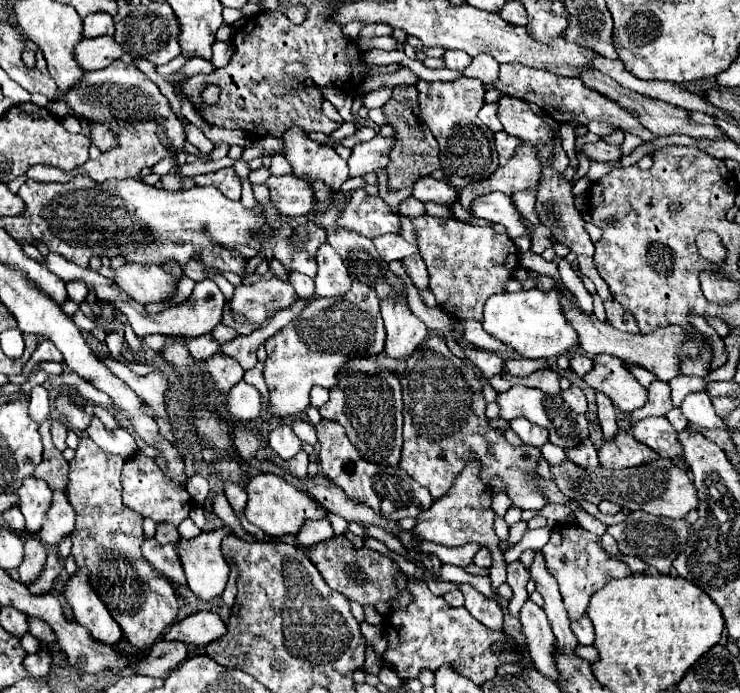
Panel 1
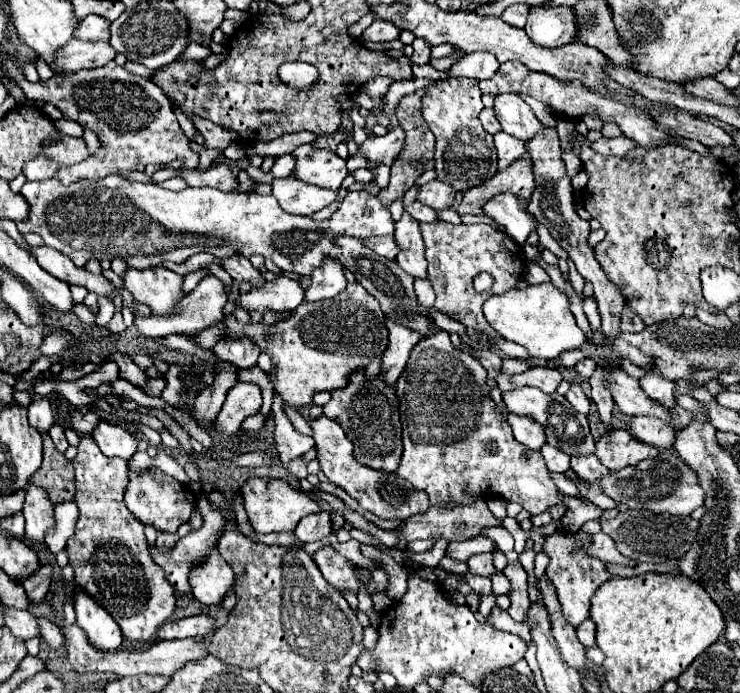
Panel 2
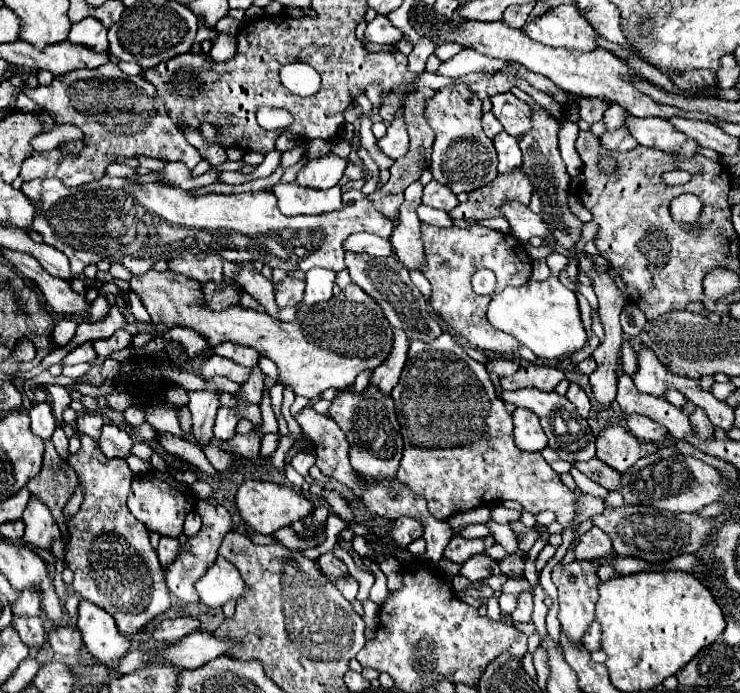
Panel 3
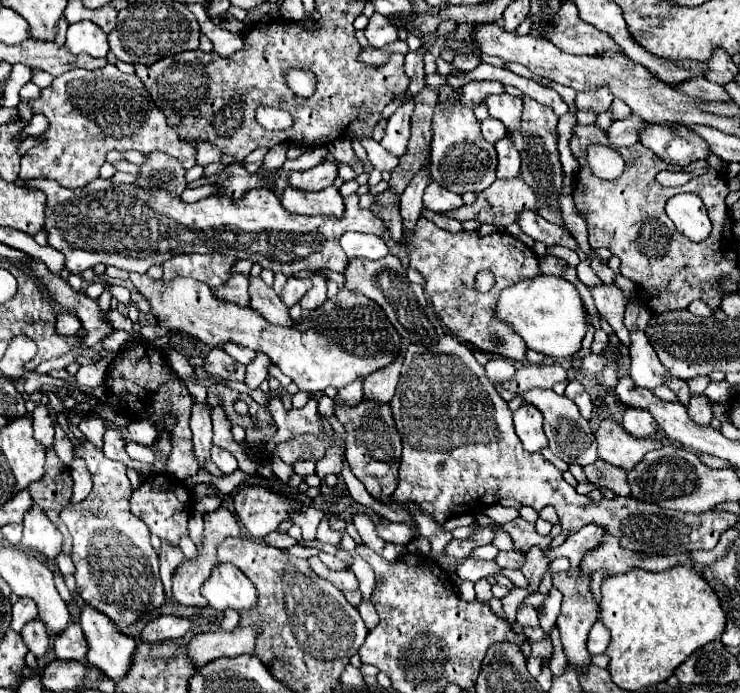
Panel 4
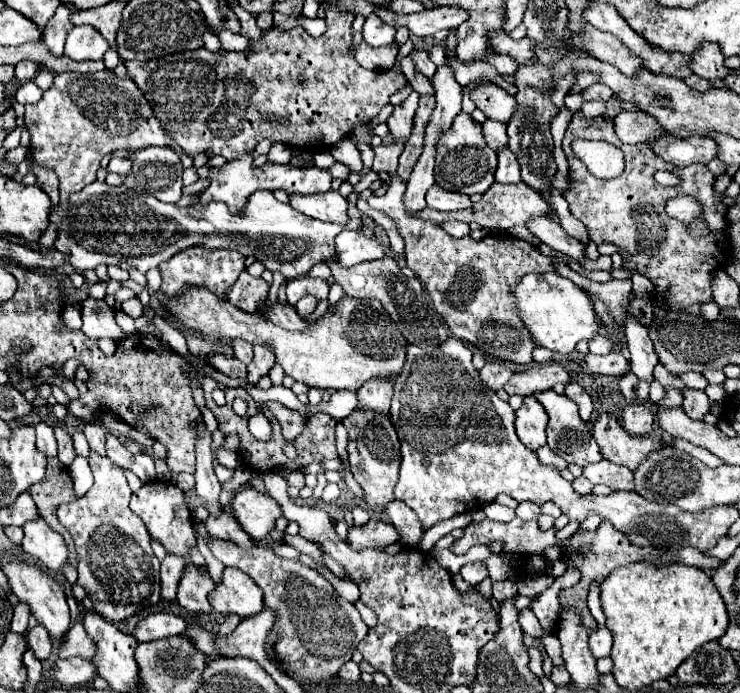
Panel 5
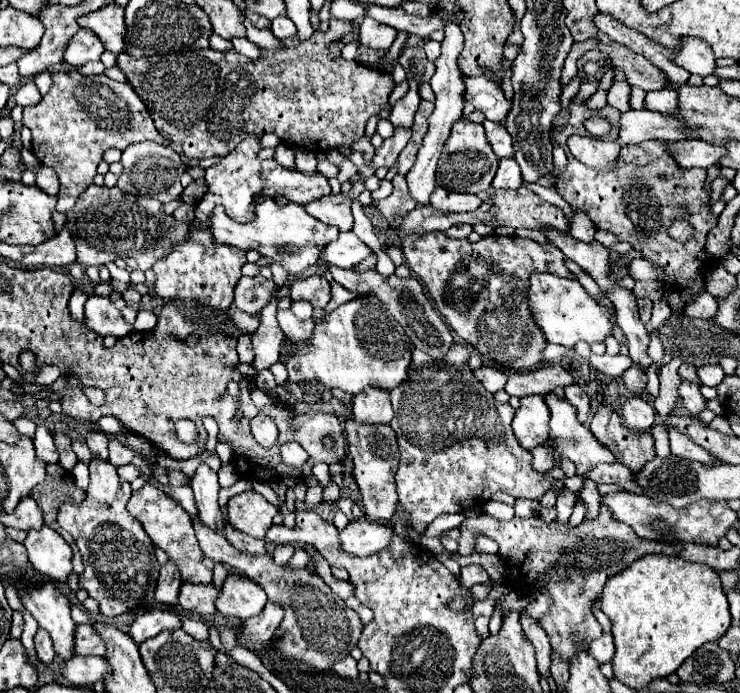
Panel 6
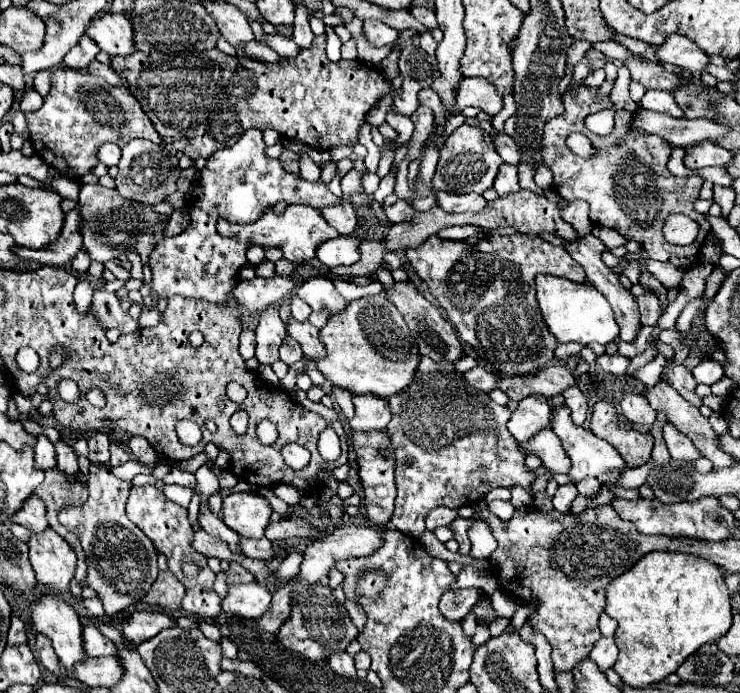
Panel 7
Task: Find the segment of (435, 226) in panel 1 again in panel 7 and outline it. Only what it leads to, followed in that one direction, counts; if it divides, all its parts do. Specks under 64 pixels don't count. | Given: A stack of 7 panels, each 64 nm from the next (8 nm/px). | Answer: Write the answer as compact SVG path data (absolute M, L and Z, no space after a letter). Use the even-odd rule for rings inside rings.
M402 160L398 166L398 174L396 174L396 188L394 188L398 200L404 202L412 202L412 192L408 186L408 160ZM434 234L420 246L406 248L406 258L414 272L428 284L438 306L454 324L458 338L468 342L482 360L496 368L496 372L506 376L532 374L538 368L548 366L554 358L556 338L540 320L532 284L534 276L554 274L574 282L582 282L584 278L580 264L576 264L562 246L528 234L486 234L476 244L442 240ZM508 332L514 332L512 342L506 342L504 338Z

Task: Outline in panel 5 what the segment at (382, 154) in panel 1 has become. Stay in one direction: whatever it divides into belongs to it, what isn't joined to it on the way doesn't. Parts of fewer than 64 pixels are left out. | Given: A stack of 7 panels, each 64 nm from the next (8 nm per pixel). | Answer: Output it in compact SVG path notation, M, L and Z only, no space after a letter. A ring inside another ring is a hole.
M412 92L400 106L394 106L394 112L386 122L390 132L388 132L388 136L384 136L382 144L392 144L392 142L398 142L398 140L406 142L408 140L416 106L418 106L418 94L416 92Z

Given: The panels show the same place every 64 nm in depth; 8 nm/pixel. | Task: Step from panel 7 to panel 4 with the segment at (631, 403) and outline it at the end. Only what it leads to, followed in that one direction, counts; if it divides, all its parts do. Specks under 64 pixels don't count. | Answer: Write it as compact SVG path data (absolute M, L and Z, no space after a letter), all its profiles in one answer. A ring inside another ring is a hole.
M628 408L624 412L622 426L636 438L650 438L658 432L656 420L652 420L652 416L648 412L640 412L640 410L634 410L634 408Z

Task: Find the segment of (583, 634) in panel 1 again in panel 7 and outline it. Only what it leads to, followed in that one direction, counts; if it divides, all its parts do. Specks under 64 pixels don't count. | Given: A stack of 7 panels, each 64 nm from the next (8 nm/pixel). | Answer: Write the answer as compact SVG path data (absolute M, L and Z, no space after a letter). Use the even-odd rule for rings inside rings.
M604 636L594 644L594 648L590 652L590 658L600 666L602 672L614 666L616 656L618 656L618 648L614 644L614 638L604 638Z

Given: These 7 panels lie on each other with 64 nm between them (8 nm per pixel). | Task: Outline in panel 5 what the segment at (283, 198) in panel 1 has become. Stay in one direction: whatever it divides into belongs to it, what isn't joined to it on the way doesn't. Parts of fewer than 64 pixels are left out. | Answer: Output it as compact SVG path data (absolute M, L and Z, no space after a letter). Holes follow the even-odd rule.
M328 190L328 192L320 192L320 194L292 194L290 202L288 202L294 210L304 212L306 216L312 218L320 218L320 220L328 220L328 222L336 222L340 226L346 226L348 222L348 200L342 198L338 192Z

